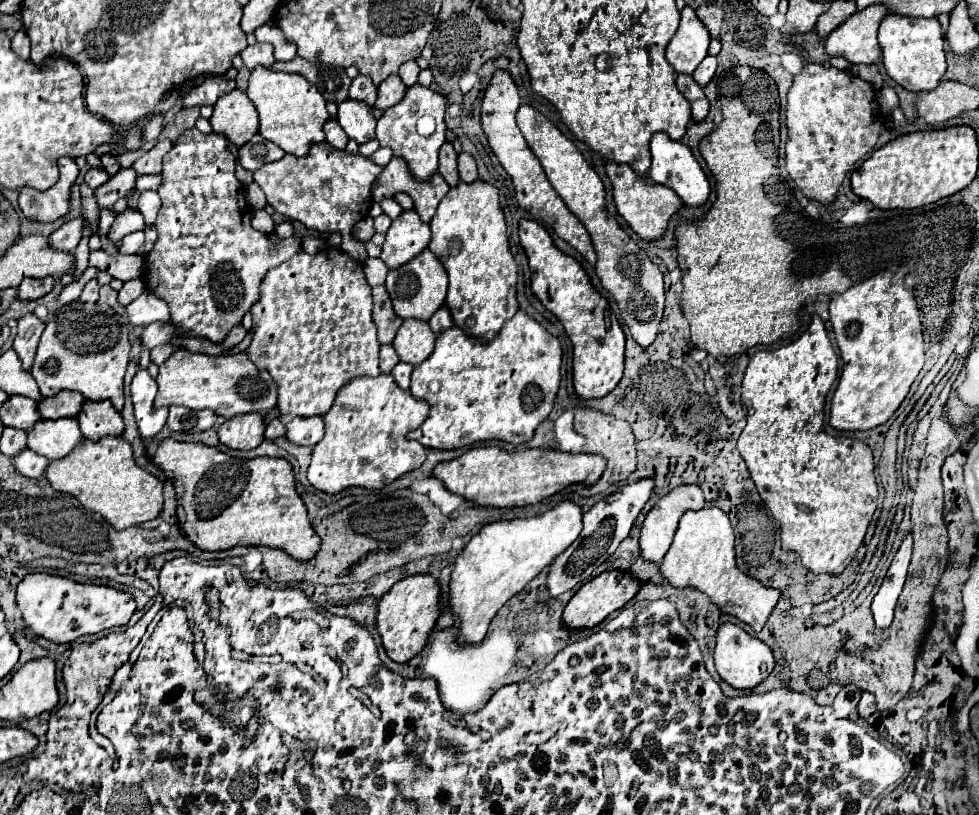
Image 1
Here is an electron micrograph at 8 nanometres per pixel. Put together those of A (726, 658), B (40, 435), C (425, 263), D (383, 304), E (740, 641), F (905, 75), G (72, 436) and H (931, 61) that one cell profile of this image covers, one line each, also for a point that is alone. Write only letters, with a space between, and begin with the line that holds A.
A E
B G
C
D
F H

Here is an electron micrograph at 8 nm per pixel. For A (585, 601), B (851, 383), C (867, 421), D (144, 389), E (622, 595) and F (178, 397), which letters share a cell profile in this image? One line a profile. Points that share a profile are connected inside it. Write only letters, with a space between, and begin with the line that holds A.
A E
B C
D
F

